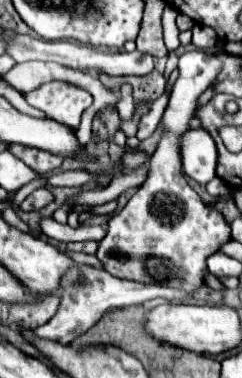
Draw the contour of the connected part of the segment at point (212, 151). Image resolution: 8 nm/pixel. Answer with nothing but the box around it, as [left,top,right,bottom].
[182,129,218,185]

